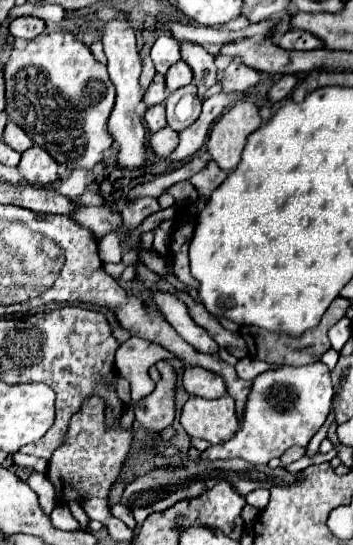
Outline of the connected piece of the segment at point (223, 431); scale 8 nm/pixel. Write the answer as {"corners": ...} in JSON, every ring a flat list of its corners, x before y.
{"corners":[[231,395,207,401,191,397,181,411,181,425,193,439,205,439,211,445,229,441,239,429,239,417]]}

